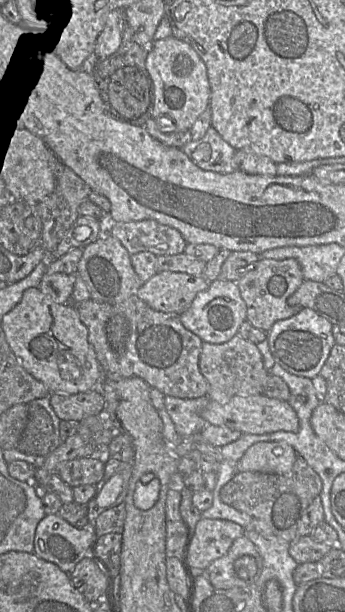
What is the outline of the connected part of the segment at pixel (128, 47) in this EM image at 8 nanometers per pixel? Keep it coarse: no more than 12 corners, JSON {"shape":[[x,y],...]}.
{"shape":[[124,16],[121,45],[91,72],[117,120],[144,126],[153,107],[148,48]]}

